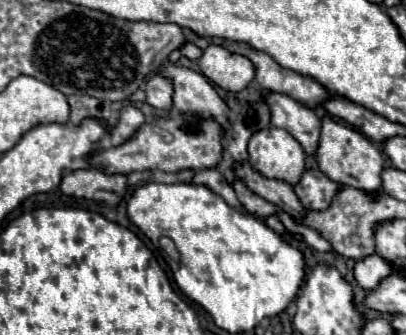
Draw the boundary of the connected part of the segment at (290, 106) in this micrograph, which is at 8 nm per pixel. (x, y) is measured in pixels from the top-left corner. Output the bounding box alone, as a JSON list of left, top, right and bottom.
[267,93,321,157]

